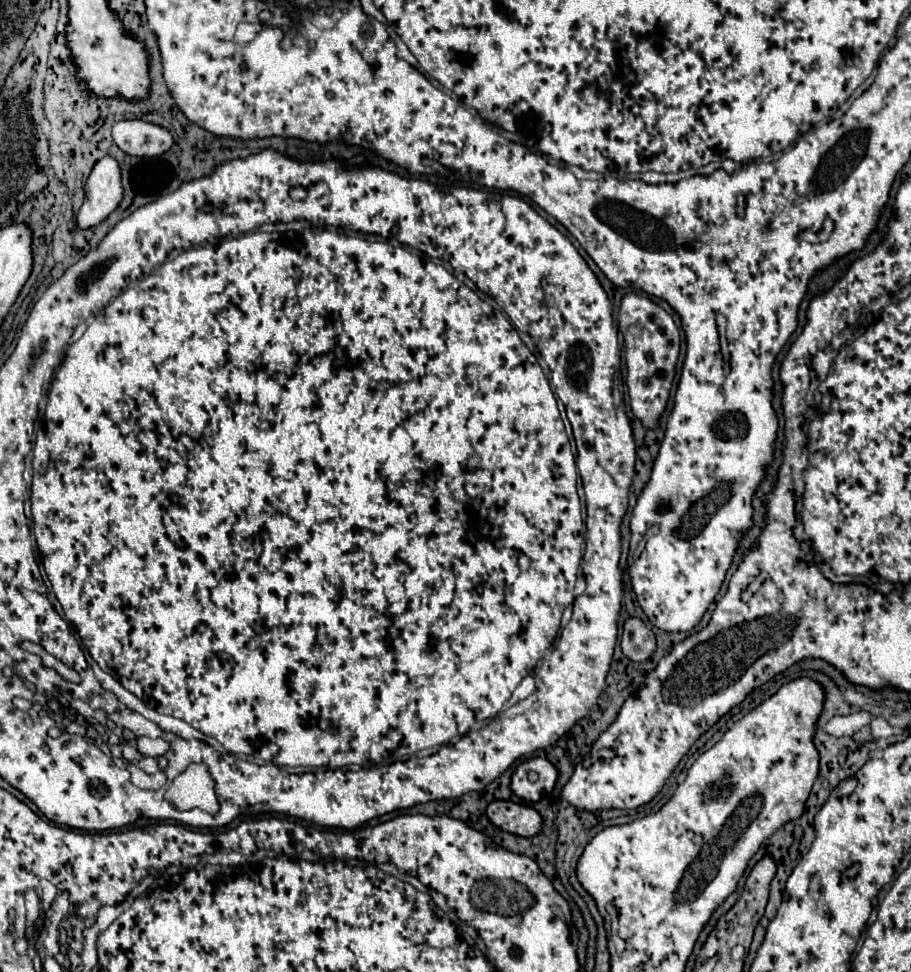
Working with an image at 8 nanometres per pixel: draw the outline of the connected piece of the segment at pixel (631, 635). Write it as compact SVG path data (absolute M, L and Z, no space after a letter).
M631 616L625 620L621 634L621 650L633 662L643 662L655 652L655 636L641 618Z

